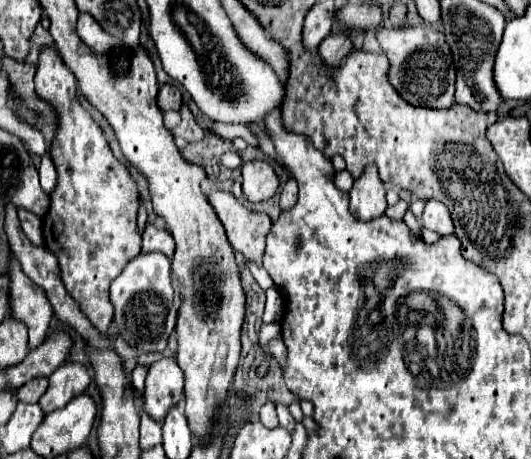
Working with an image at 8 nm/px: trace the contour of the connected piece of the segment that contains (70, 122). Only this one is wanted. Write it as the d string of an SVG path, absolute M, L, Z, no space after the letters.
M52 46L40 48L36 66L36 92L52 102L60 112L60 130L50 148L58 170L58 186L50 194L50 208L44 216L46 246L58 256L62 282L74 296L90 322L106 332L112 320L110 284L134 256L140 252L140 234L136 228L138 188L128 170L112 156L102 130L90 114L74 102L76 78Z

